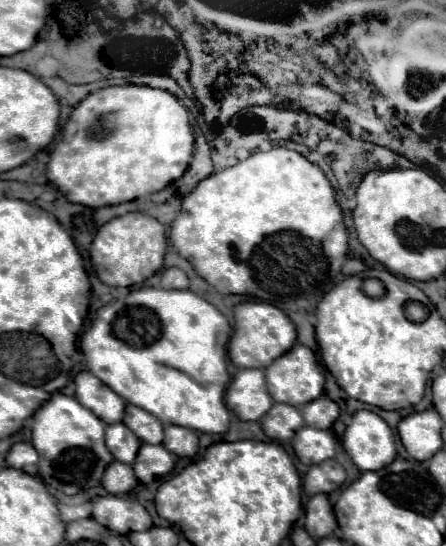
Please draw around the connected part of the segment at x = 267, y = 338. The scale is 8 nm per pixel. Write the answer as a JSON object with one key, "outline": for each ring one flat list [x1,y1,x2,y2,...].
{"outline":[[265,301,239,303,233,309,233,317,235,317,235,333,229,341,229,359,237,367,265,369,267,365,271,365,271,361,275,361,275,357,287,353,287,349,291,349,291,345,297,339,295,325,291,323,291,319,281,309]]}

